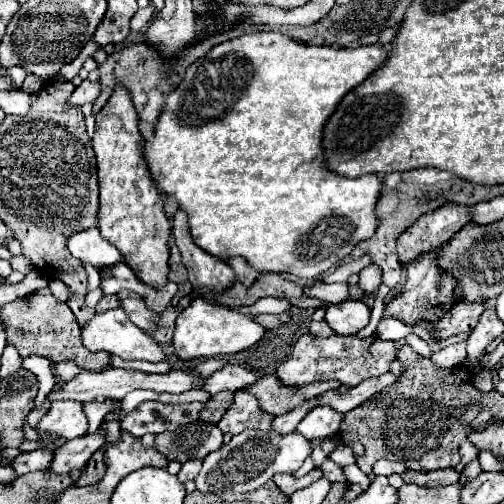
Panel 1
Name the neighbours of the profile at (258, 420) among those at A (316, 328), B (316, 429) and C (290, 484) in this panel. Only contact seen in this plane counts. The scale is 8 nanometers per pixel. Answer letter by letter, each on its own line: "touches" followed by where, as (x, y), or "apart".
A: apart
B: apart
C: apart

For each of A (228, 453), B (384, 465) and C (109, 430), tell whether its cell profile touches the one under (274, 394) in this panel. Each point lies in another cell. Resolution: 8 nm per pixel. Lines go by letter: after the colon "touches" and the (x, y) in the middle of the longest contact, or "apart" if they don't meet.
A: apart
B: apart
C: apart

